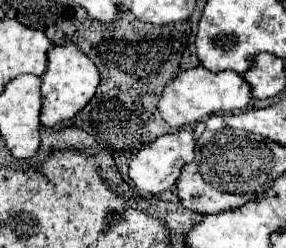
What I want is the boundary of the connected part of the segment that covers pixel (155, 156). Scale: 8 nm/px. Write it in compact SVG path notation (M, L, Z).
M179 129L177 133L171 135L163 135L159 139L155 139L151 145L143 147L133 161L129 163L129 177L133 179L133 183L149 193L161 193L169 187L173 187L181 175L183 165L191 163L195 157L195 137L193 137L193 129Z

